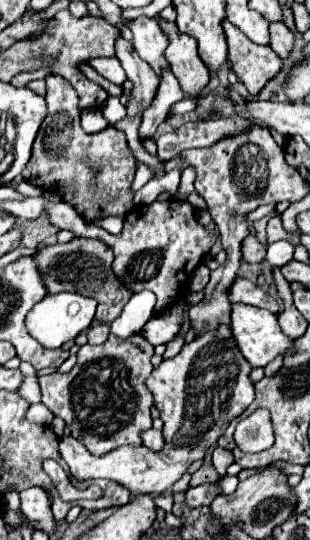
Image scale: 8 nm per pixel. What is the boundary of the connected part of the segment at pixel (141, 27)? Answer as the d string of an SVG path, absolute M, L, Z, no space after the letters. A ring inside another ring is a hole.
M138 17L130 23L130 31L134 35L132 39L134 51L154 69L158 77L162 75L164 69L170 69L170 63L164 57L164 51L168 47L168 37L164 37L154 19Z

